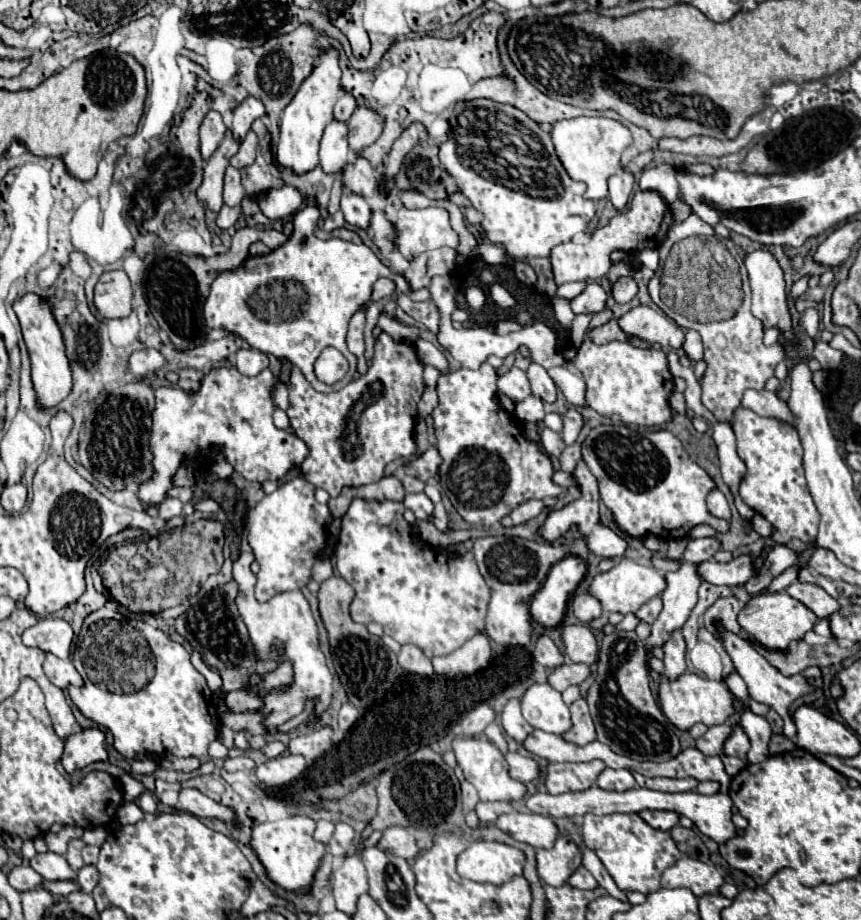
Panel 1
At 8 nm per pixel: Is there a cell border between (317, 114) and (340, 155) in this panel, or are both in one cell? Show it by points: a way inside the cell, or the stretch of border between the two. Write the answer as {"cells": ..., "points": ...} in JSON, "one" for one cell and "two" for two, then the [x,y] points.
{"cells":"two","points":[[319,164],[320,143],[323,137],[324,129],[328,126],[328,123],[331,123],[335,118]]}

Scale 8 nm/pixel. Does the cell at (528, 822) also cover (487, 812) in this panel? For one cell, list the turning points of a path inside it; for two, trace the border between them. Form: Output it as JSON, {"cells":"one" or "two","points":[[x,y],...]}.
{"cells":"two","points":[[494,824],[496,822],[496,819],[499,818],[500,815],[512,812],[515,808]]}

